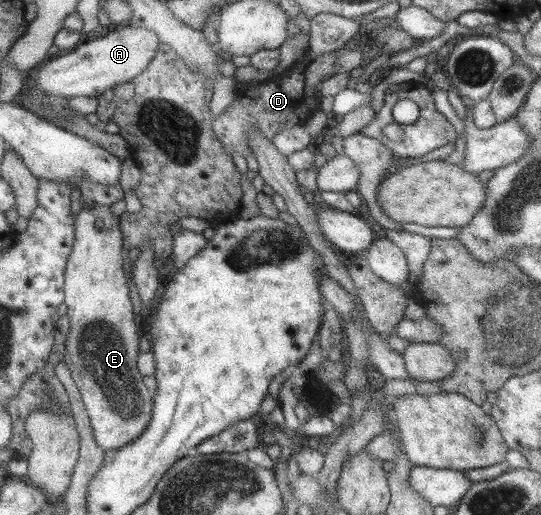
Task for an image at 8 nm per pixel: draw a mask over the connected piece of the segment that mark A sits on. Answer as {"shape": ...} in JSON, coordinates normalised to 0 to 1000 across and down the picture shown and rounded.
{"shape":[[[231,47],[205,52],[190,66],[165,72],[120,107],[76,120],[52,142],[46,159],[61,163],[72,177],[94,186],[179,188],[216,163],[237,159],[253,148],[279,118],[294,91],[294,74],[272,54]]]}

